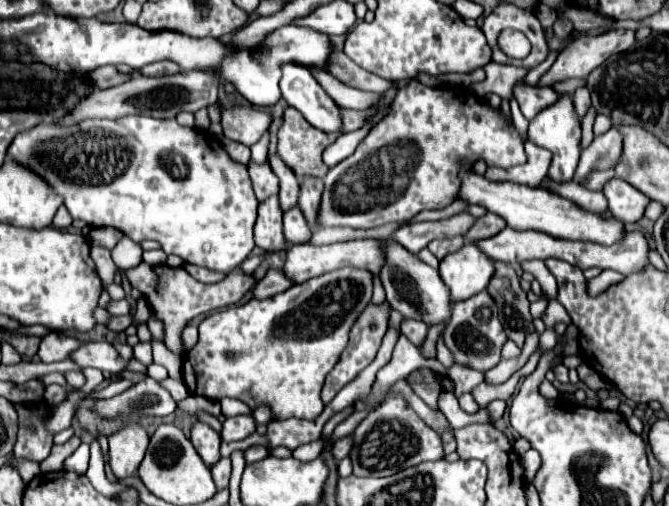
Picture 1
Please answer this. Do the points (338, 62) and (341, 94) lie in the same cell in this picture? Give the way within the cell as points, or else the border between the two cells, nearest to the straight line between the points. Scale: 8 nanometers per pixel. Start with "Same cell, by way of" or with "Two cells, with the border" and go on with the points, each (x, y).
Two cells, with the border (326, 70), (331, 75), (333, 75), (335, 79), (341, 81), (343, 85), (348, 85), (349, 87), (353, 87), (361, 91), (369, 91), (383, 94)

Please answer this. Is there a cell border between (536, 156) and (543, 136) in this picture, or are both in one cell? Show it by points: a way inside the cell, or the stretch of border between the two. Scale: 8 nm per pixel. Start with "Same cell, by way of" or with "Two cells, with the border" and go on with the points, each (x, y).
Two cells, with the border (528, 140), (539, 147), (543, 147), (543, 149), (551, 151), (552, 161), (548, 177)

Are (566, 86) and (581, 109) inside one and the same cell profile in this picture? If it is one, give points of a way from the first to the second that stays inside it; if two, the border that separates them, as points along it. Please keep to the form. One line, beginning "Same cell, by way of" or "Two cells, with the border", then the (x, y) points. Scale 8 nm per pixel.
Two cells, with the border (572, 94), (578, 88), (586, 86)

